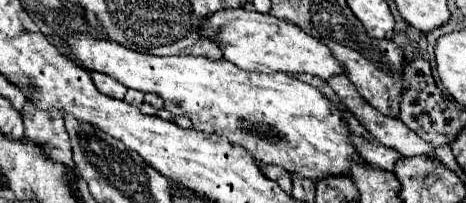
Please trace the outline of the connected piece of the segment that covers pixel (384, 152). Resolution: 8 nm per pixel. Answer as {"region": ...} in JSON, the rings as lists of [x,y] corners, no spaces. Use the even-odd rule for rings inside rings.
{"region":[[[344,112],[344,118],[346,118],[348,126],[350,126],[352,142],[354,142],[354,146],[358,148],[360,158],[362,158],[366,164],[374,166],[374,168],[394,172],[394,164],[396,164],[398,160],[402,160],[402,156],[400,156],[396,150],[380,144],[350,112]]]}

